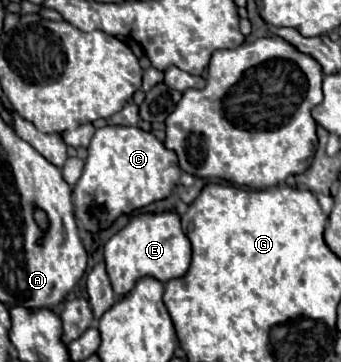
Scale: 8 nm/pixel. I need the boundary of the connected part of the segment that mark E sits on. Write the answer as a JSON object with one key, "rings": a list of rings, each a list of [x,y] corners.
{"rings":[[[157,211],[157,213],[141,213],[133,217],[121,231],[117,231],[105,243],[105,265],[111,279],[111,285],[117,295],[125,295],[137,283],[139,277],[151,275],[161,283],[169,279],[183,277],[191,263],[191,241],[181,227],[181,219],[177,211]]]}

